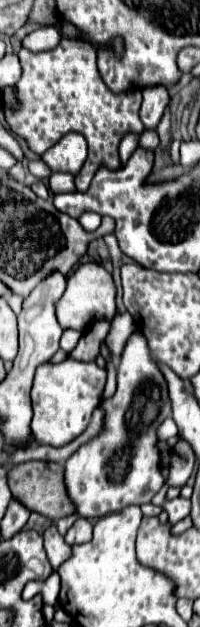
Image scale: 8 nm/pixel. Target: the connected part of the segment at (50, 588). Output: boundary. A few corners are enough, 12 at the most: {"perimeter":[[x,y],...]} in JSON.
{"perimeter":[[54,572],[44,582],[30,582],[24,598],[42,594],[44,604],[54,606],[60,592],[60,576]]}

